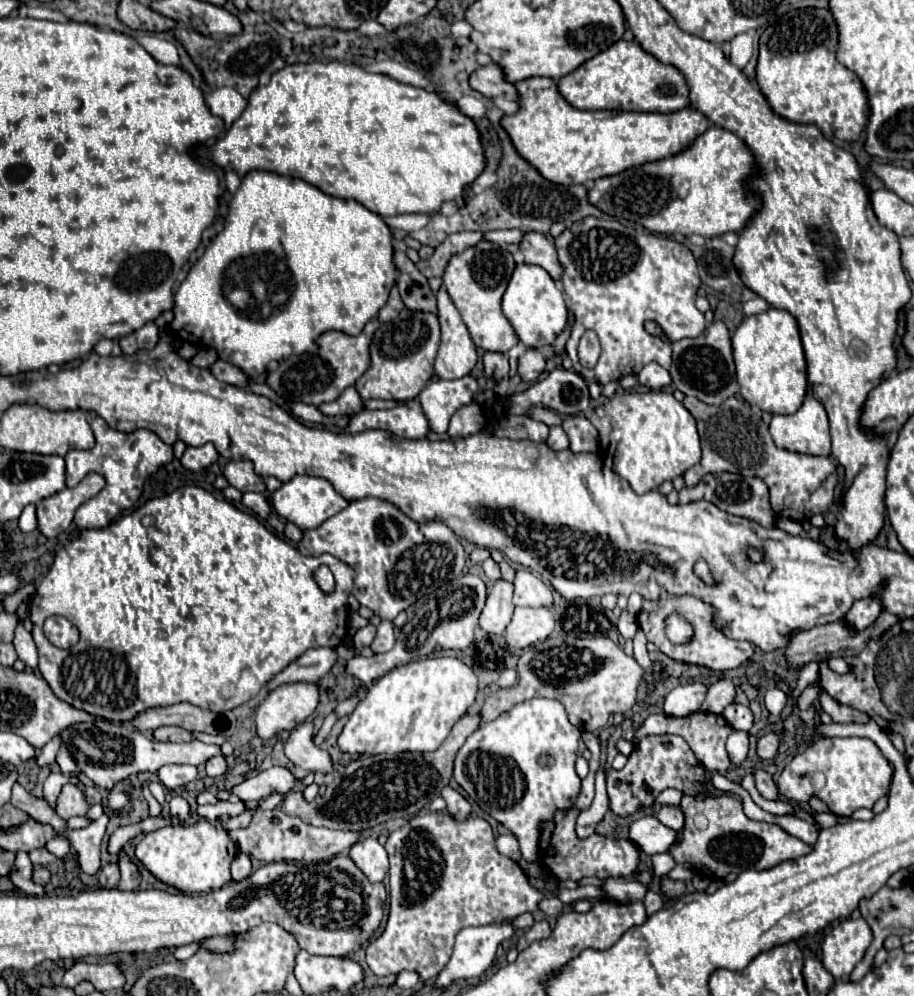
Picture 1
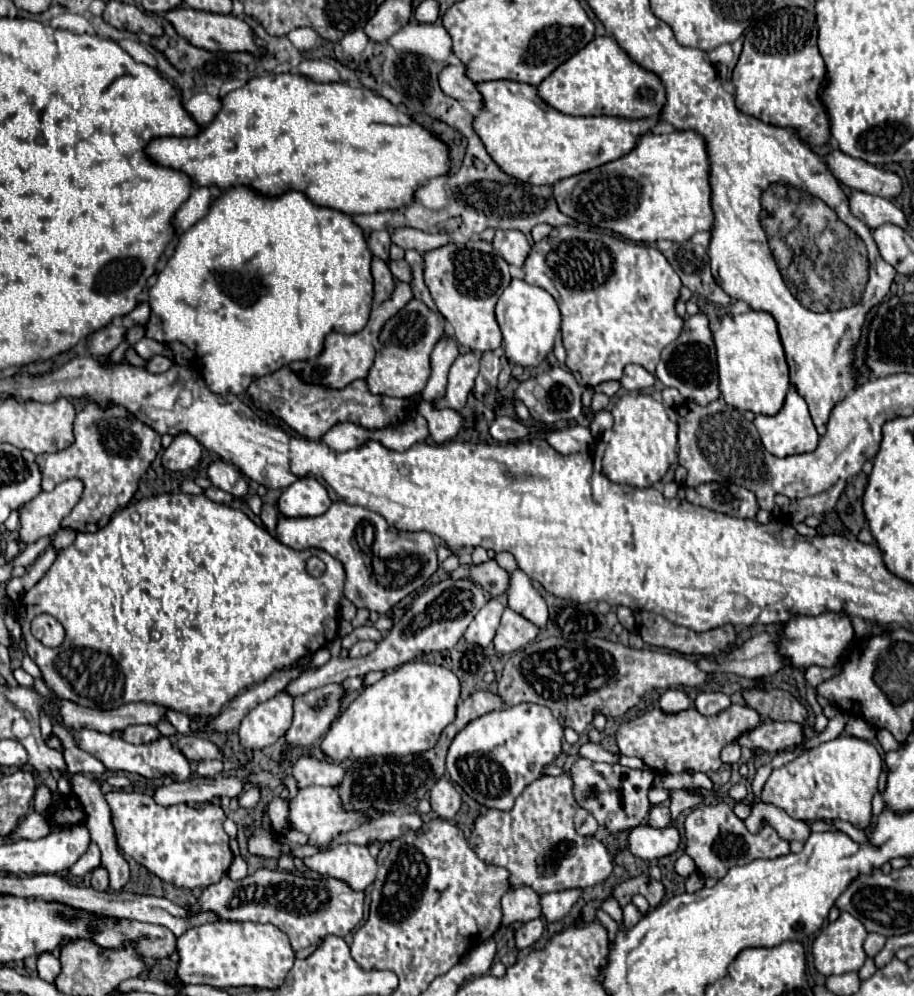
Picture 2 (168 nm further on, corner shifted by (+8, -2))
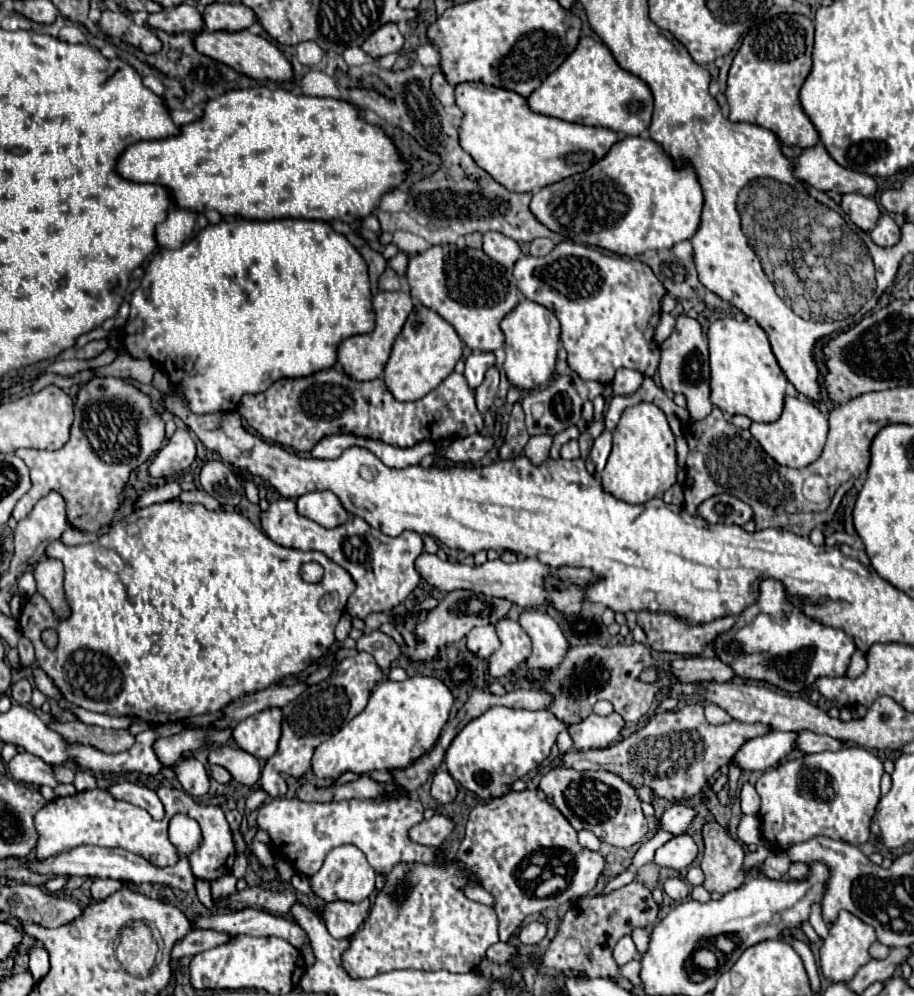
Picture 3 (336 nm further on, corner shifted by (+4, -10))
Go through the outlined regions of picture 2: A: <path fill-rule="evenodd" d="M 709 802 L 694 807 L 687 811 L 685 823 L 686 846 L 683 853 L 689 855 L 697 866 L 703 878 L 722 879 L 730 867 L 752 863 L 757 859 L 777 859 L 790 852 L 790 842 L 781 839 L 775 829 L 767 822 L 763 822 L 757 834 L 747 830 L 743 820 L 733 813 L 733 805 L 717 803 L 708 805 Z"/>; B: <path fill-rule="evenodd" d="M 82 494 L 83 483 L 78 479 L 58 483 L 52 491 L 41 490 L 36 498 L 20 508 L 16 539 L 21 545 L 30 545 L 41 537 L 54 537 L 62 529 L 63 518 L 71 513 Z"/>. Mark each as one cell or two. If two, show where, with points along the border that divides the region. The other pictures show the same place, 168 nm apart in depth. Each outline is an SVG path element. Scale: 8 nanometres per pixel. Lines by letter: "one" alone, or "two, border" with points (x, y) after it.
A: one
B: one

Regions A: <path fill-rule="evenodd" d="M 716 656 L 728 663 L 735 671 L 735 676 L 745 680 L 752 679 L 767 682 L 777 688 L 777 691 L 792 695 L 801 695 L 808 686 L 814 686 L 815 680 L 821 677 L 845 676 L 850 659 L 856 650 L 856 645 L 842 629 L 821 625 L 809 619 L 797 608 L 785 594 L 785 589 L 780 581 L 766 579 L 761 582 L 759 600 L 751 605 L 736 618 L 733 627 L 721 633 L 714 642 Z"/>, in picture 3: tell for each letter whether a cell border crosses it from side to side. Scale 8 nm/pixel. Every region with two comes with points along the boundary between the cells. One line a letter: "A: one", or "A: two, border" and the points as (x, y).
A: one

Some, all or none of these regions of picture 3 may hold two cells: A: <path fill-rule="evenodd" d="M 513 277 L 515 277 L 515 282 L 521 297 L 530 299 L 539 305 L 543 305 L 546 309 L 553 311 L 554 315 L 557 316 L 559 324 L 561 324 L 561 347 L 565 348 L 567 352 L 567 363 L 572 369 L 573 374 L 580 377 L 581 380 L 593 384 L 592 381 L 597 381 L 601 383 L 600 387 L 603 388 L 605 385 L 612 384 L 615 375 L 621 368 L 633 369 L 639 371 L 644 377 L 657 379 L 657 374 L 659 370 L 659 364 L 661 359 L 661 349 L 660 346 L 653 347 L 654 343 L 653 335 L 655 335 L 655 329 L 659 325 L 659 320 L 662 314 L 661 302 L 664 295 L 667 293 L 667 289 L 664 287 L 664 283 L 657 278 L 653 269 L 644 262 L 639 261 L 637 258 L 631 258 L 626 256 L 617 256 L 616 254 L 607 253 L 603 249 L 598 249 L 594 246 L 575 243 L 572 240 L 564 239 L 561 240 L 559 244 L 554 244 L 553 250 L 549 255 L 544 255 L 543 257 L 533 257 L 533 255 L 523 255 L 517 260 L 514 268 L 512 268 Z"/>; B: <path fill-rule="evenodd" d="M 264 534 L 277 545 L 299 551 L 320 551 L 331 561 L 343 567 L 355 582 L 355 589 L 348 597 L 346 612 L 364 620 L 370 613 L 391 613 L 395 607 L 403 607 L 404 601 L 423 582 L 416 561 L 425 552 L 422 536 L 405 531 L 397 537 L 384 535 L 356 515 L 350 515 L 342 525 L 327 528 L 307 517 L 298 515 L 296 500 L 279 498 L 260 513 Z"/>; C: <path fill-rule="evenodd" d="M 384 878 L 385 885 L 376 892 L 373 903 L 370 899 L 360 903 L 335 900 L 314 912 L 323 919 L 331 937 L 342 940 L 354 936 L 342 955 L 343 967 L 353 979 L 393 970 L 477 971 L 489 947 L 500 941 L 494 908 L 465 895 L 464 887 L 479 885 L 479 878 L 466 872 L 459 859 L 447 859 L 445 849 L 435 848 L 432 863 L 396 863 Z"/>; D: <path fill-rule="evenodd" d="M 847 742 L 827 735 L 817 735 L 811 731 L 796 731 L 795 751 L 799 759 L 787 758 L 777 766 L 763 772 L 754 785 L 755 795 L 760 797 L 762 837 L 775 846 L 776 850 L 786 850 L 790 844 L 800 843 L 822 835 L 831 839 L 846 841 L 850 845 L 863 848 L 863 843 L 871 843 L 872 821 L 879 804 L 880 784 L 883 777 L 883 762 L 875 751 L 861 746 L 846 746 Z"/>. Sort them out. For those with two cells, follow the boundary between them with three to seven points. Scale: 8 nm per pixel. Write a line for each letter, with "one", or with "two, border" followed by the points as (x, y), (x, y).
A: one
B: one
C: two, border (371, 903), (363, 924), (354, 935)
D: two, border (845, 747), (809, 754), (799, 753)

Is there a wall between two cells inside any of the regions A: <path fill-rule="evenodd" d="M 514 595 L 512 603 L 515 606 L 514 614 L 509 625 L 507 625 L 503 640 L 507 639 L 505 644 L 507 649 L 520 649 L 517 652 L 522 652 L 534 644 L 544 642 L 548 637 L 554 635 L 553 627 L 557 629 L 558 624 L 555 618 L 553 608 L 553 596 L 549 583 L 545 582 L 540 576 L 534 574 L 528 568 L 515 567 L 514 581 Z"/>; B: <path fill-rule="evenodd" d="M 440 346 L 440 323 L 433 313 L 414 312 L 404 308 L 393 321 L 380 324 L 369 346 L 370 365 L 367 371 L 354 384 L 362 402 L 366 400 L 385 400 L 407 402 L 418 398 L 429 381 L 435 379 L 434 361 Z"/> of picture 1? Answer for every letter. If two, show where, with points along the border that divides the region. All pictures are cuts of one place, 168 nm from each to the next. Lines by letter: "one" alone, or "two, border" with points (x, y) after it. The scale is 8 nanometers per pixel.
A: two, border (515, 606), (550, 605), (552, 607)
B: one

